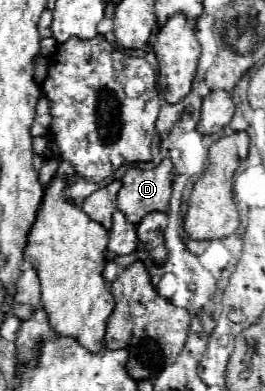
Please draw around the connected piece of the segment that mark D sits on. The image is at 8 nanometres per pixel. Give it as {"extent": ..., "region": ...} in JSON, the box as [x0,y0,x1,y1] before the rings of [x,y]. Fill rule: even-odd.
{"extent":[117,159,173,225],"region":[[[163,159],[153,169],[133,167],[125,173],[125,177],[121,181],[123,181],[123,187],[121,187],[119,197],[117,197],[117,207],[119,207],[119,211],[125,213],[129,223],[137,225],[147,213],[169,209],[169,199],[171,199],[171,191],[173,191],[173,161]]]}

